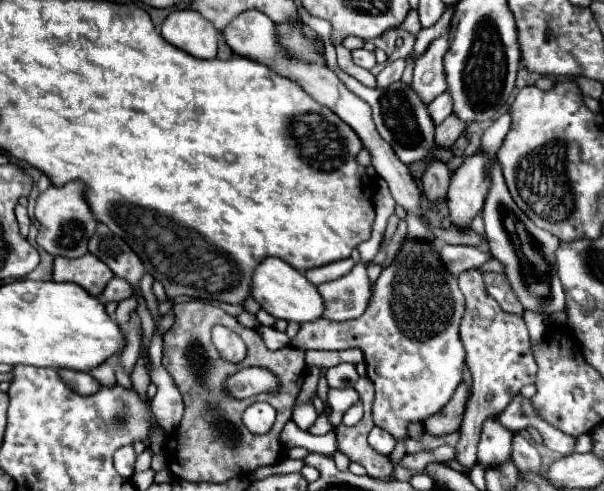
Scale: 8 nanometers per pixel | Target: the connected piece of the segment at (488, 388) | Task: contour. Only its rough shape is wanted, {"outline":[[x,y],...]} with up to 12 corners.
{"outline":[[466,270],[460,338],[472,372],[456,462],[480,428],[536,382],[528,330]]}

